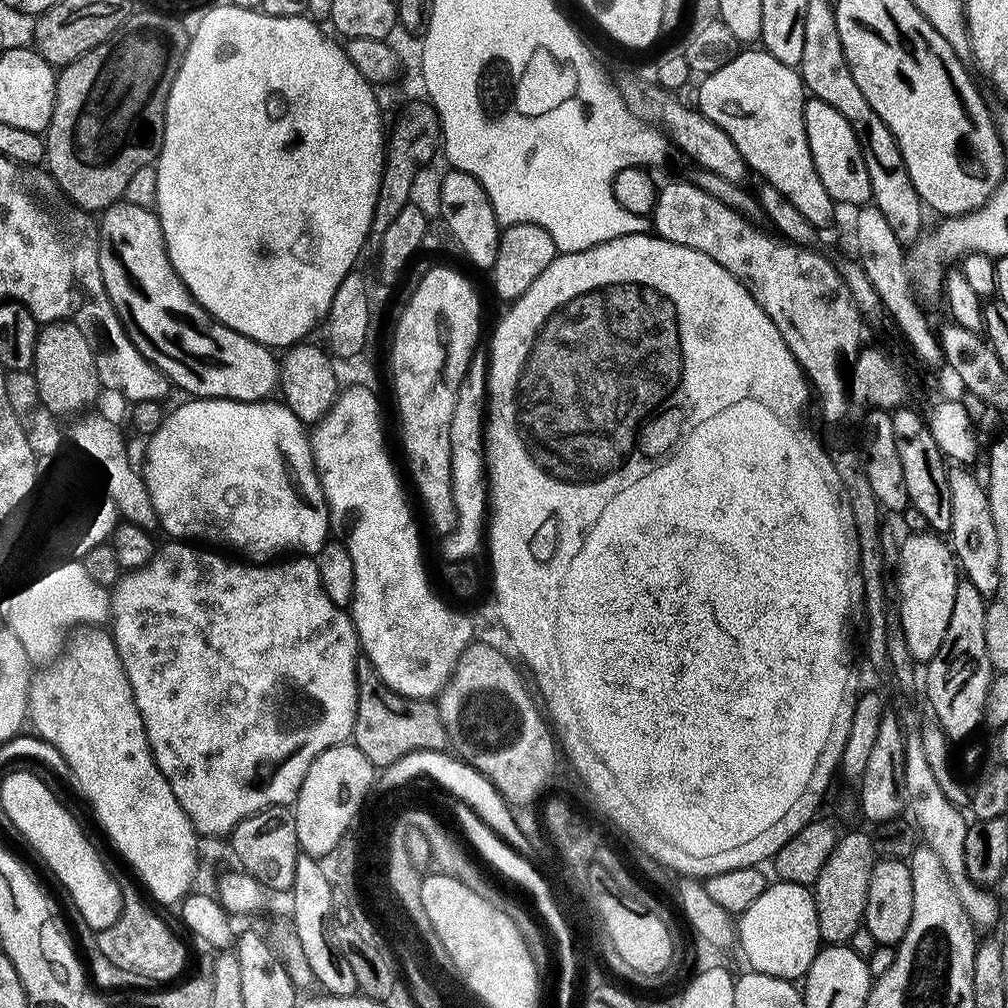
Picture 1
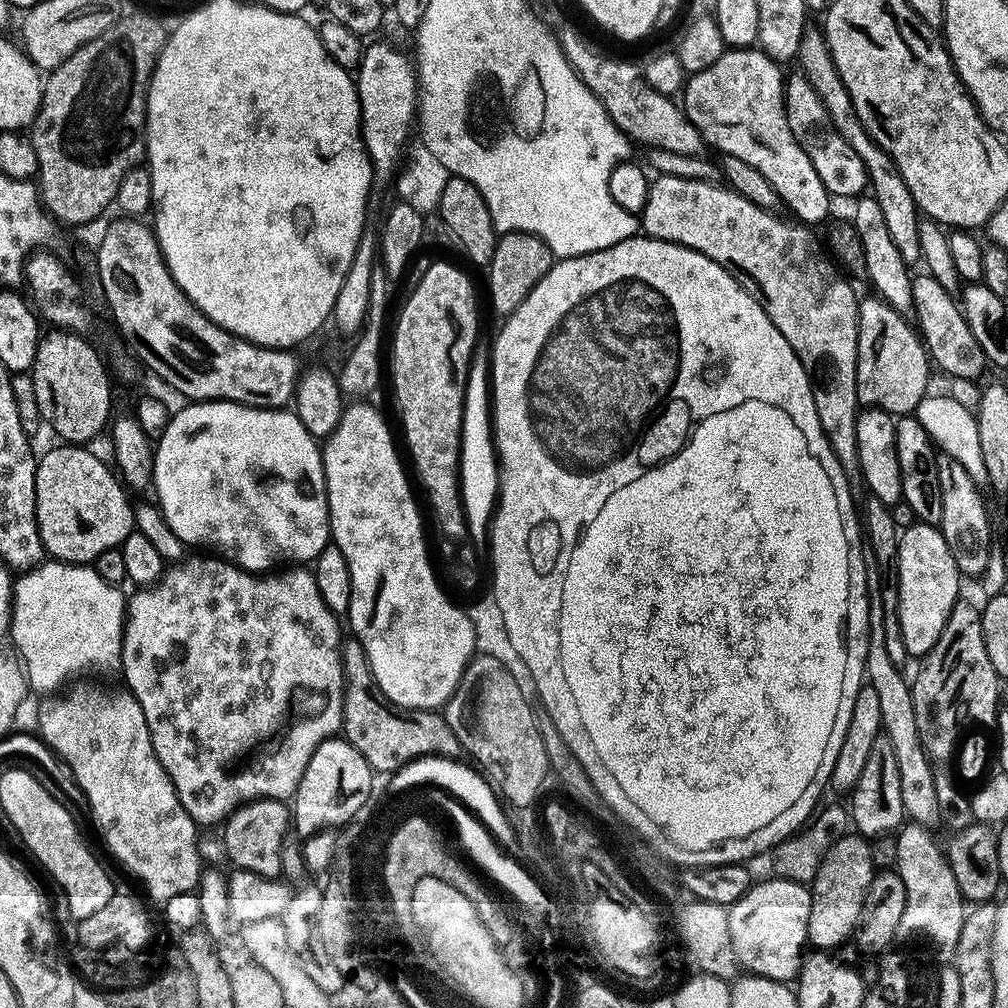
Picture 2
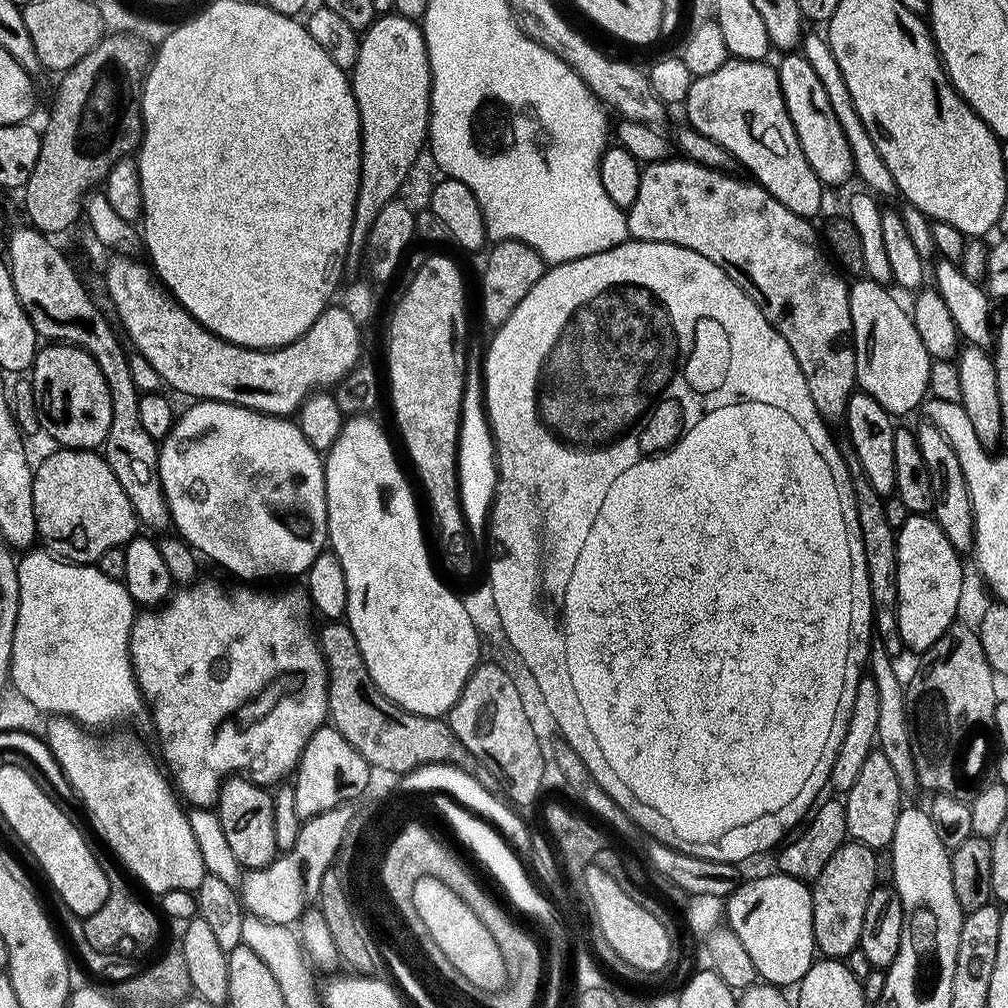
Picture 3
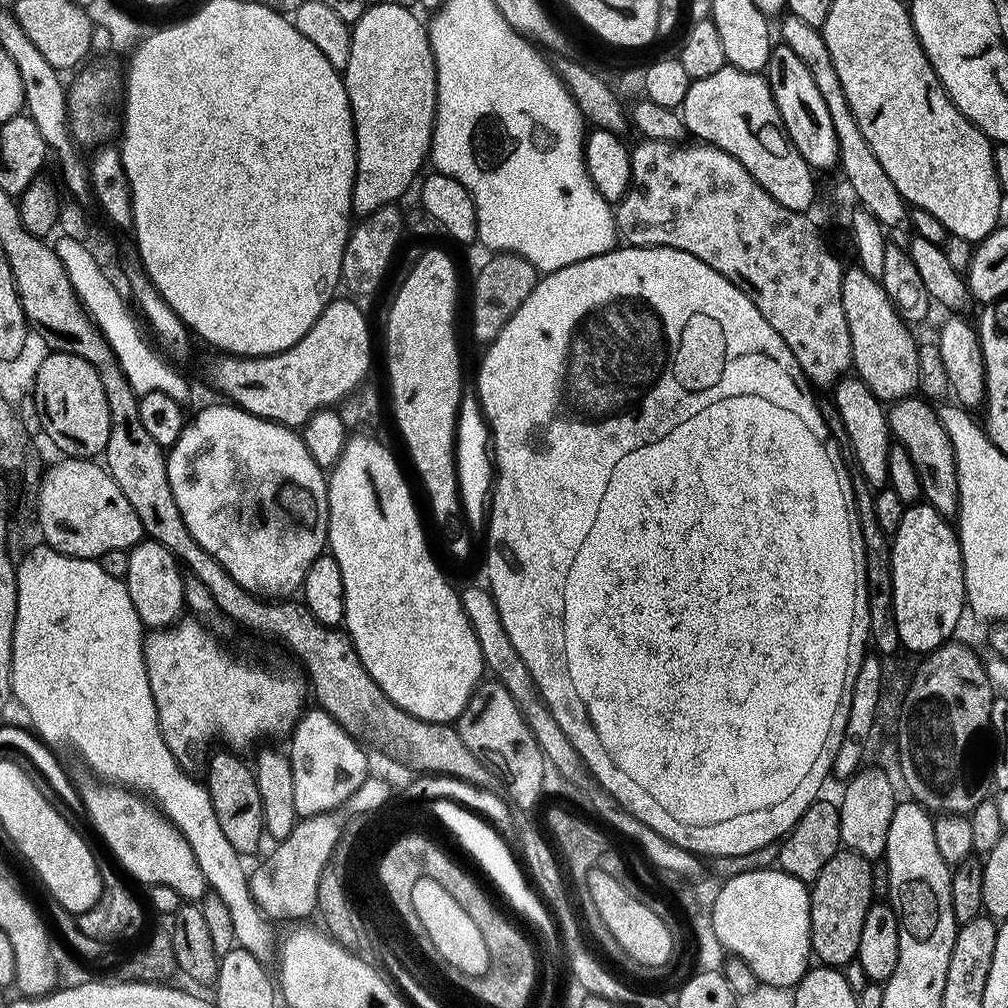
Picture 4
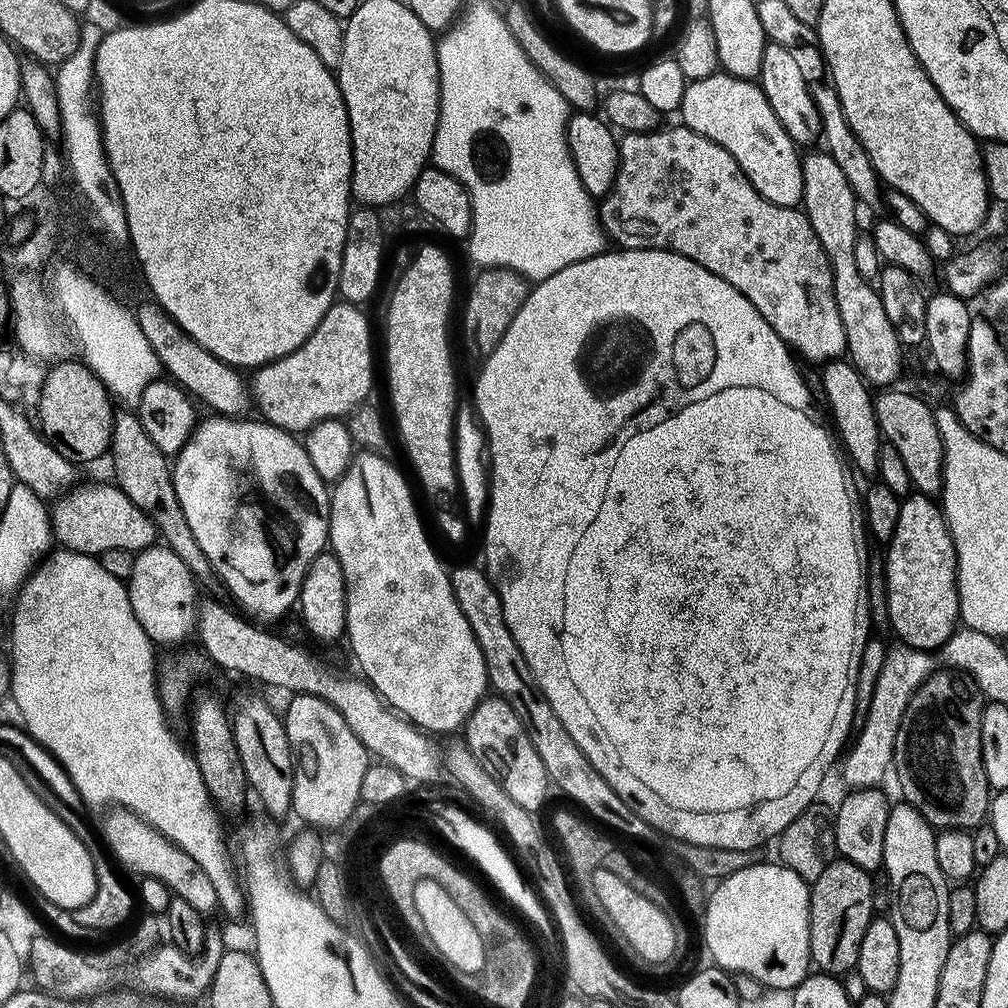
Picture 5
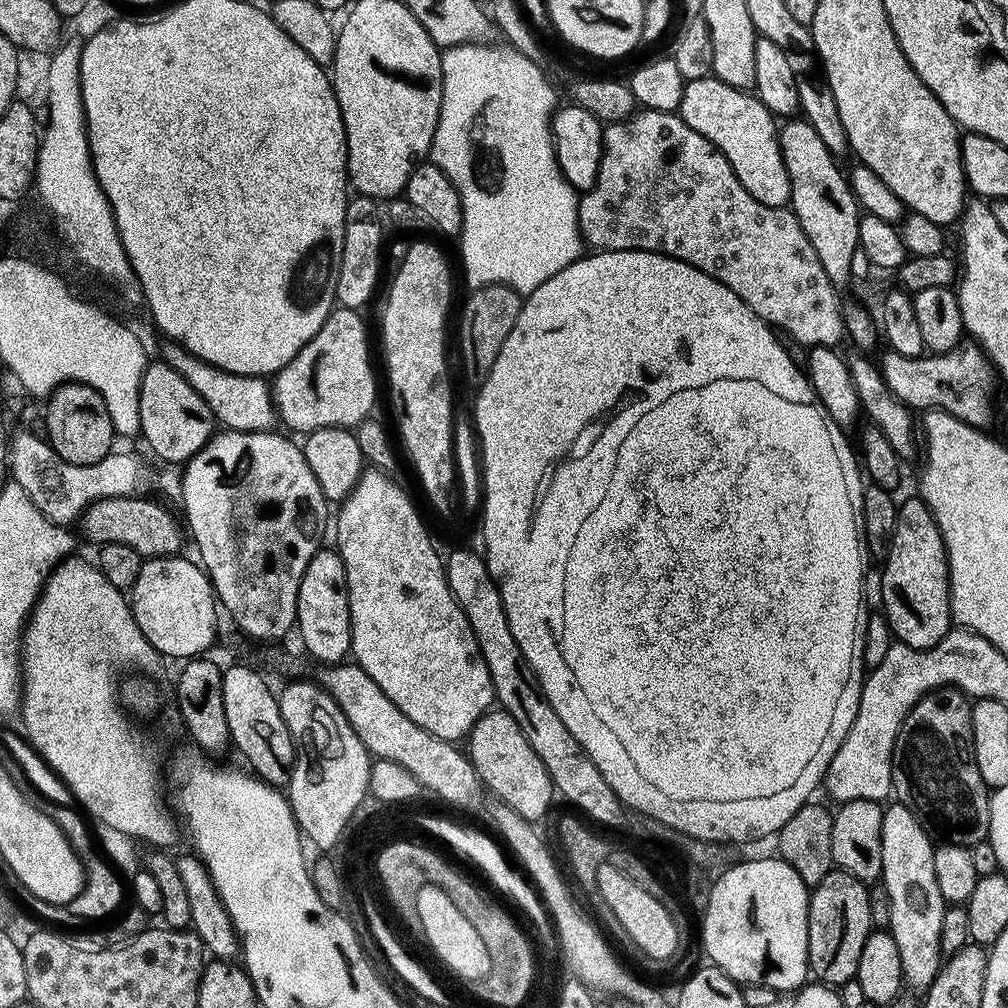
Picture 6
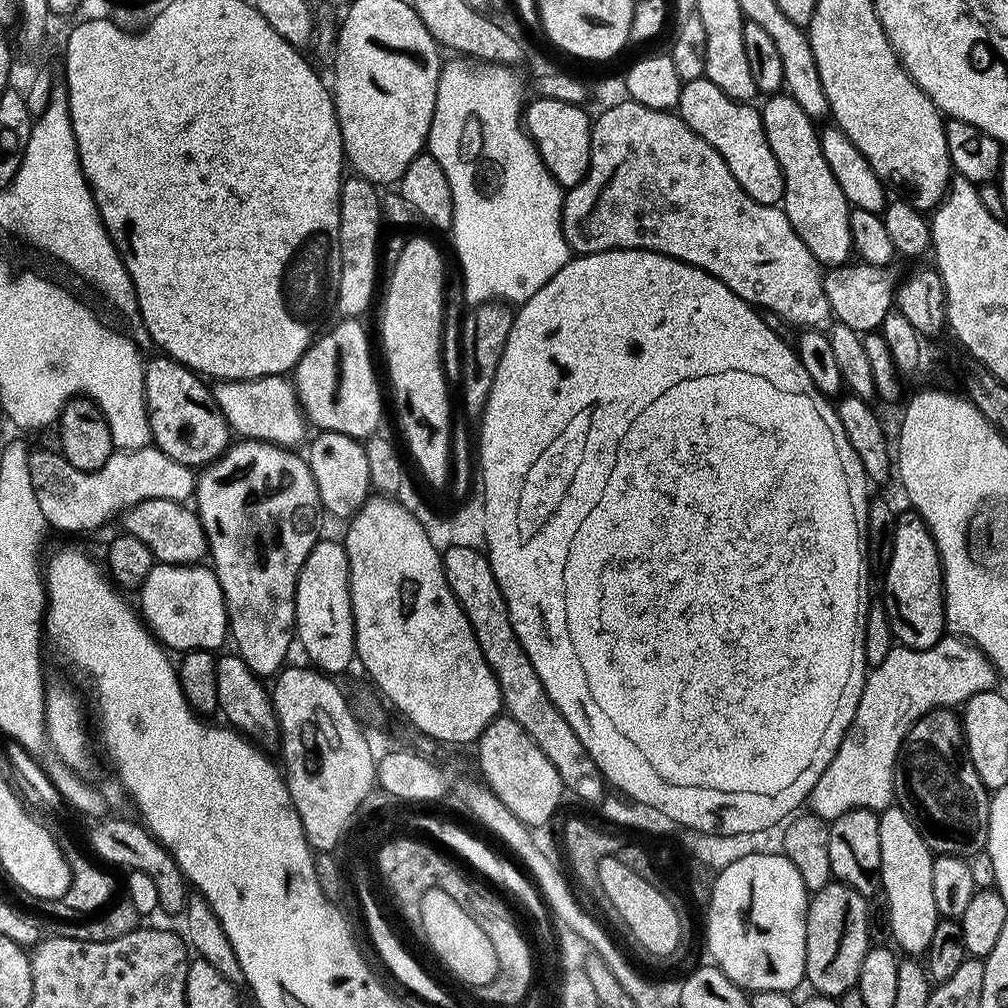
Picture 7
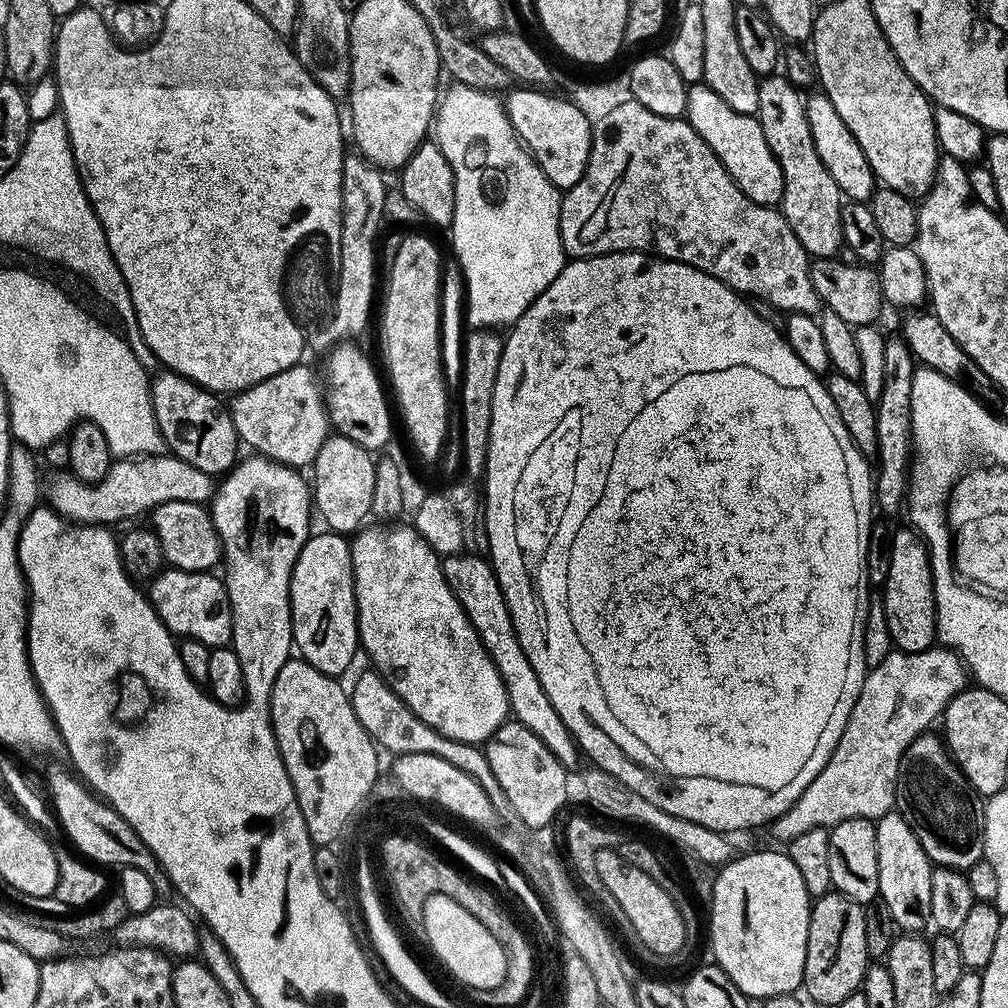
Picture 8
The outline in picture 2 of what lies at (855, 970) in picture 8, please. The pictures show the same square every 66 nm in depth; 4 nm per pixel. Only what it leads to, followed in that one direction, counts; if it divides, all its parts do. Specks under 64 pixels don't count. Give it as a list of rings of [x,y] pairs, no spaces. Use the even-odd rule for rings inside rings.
[[[859,834],[838,838],[838,842],[834,842],[833,848],[826,853],[822,867],[818,869],[818,874],[814,874],[810,885],[812,905],[808,939],[813,949],[836,950],[832,948],[857,935],[862,918],[862,906],[866,902],[872,877],[878,871],[871,854],[872,844]]]

